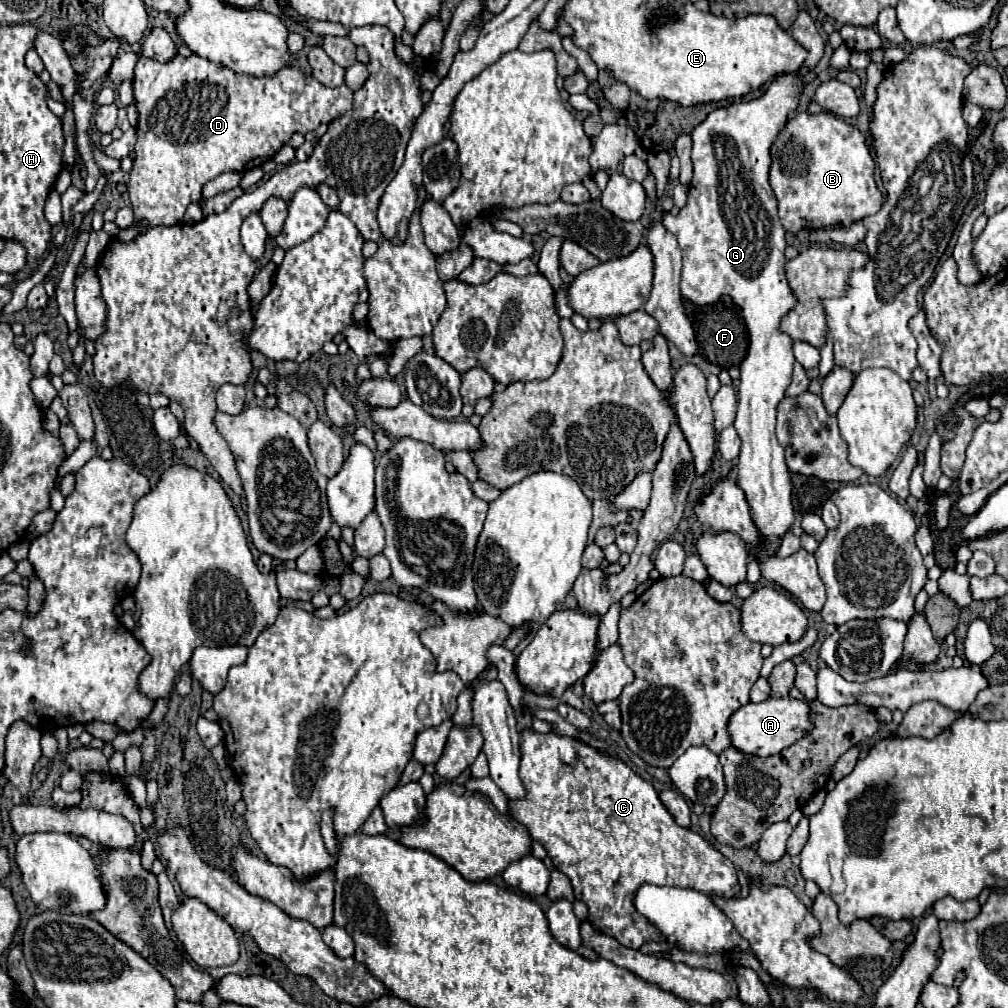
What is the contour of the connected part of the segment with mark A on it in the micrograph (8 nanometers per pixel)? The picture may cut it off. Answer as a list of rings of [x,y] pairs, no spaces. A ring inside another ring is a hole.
[[[767,698],[759,704],[745,704],[737,712],[731,714],[731,720],[727,722],[727,732],[731,736],[731,746],[745,752],[755,754],[761,758],[779,754],[783,748],[791,746],[799,738],[803,738],[811,730],[809,720],[809,702],[793,700],[793,698]]]

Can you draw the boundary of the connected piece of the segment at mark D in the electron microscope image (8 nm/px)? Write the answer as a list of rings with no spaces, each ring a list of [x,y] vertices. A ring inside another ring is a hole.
[[[177,54],[169,62],[157,62],[141,56],[135,66],[133,88],[139,124],[129,200],[135,212],[135,222],[147,218],[149,226],[181,224],[187,206],[201,200],[201,188],[205,182],[223,172],[243,174],[251,168],[263,166],[295,132],[313,132],[319,124],[329,124],[353,106],[353,90],[345,84],[339,88],[325,88],[313,76],[303,76],[295,68],[283,68],[273,78],[245,76],[197,54],[187,58]]]

